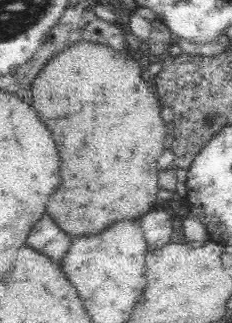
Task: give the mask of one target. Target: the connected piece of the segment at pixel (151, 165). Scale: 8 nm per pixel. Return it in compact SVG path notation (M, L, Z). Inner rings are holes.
M81 41L77 46L73 46L73 48L69 48L69 50L65 50L65 52L61 52L61 54L51 58L43 67L43 70L38 73L37 78L33 81L31 90L33 90L33 108L39 112L39 118L51 130L55 146L57 146L59 156L61 156L61 186L59 186L59 190L53 194L53 198L47 204L47 214L57 222L57 226L63 232L67 232L71 238L77 238L77 236L97 234L97 232L101 232L101 230L105 230L105 228L109 228L109 226L113 226L115 222L121 222L121 220L141 218L141 216L145 216L151 211L153 205L158 203L158 192L160 190L158 186L158 174L160 173L158 158L166 148L163 145L163 141L165 140L167 125L163 123L163 119L159 115L162 106L152 90L149 78L141 74L141 66L137 63L137 57L130 51L117 53L107 46Z

